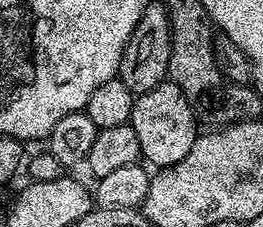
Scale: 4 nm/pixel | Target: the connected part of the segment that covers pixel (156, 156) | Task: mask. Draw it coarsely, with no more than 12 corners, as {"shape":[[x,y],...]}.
{"shape":[[168,80],[134,97],[128,125],[153,168],[179,164],[199,133]]}

